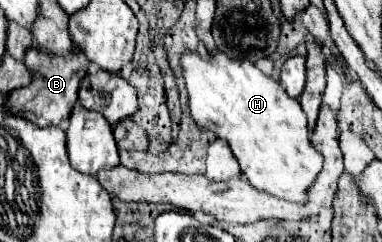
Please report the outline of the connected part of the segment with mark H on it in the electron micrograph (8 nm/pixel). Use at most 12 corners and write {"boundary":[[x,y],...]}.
{"boundary":[[181,58],[191,116],[247,180],[305,204],[299,102],[249,60]]}

